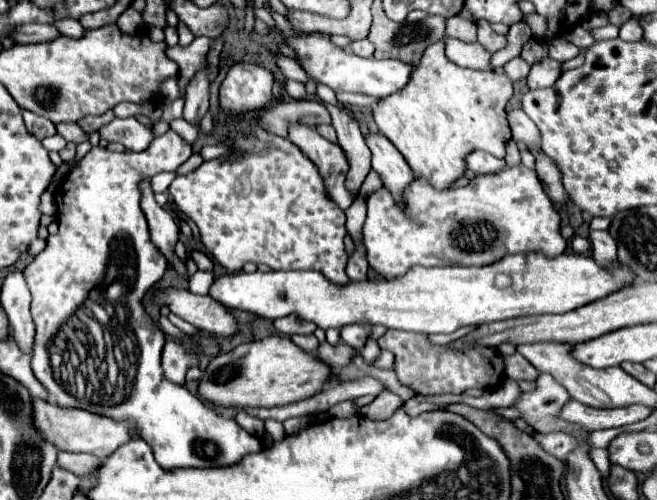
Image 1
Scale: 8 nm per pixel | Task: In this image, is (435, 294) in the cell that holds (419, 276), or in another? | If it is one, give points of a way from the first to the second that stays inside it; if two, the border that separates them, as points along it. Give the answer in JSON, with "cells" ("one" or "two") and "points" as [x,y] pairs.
{"cells":"one","points":[[432,285]]}

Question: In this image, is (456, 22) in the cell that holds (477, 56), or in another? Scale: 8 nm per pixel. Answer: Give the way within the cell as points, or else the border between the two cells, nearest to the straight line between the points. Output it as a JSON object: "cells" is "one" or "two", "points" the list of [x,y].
{"cells":"two","points":[[446,35],[450,36],[451,38],[459,39],[465,42],[476,42],[477,40]]}

